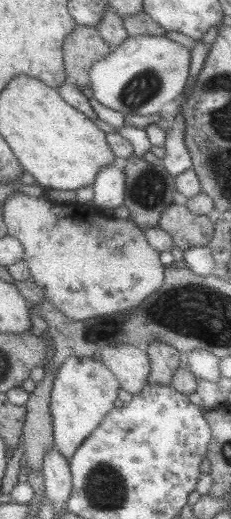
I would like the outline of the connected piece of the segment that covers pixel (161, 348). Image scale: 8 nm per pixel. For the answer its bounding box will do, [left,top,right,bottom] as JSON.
[146,341,183,385]

